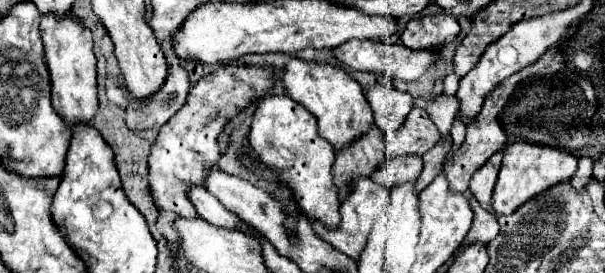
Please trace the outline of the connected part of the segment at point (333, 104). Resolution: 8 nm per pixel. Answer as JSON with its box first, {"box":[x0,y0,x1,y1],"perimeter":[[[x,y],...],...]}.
{"box":[282,58,374,150],"perimeter":[[[294,58],[288,60],[282,70],[282,84],[292,100],[304,104],[318,118],[320,136],[326,138],[336,150],[362,136],[374,122],[374,114],[368,106],[368,100],[364,98],[362,86],[340,66]]]}

